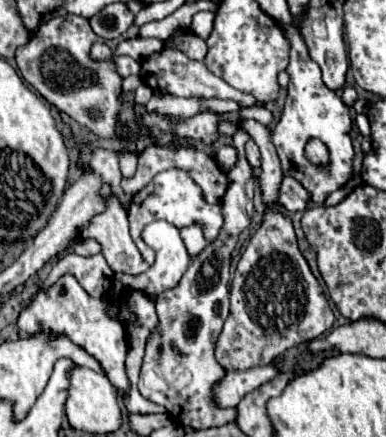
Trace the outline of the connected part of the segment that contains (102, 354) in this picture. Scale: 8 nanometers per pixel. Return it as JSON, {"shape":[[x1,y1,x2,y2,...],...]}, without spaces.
{"shape":[[66,275,62,277,52,289,38,293,30,307,22,309,18,315,18,329,34,335,34,333,48,333,48,337,68,337,74,341,74,345,82,347,88,355,92,355,104,375,110,379,110,383,116,387,118,393,126,393,130,387,130,381,126,377,126,353,128,353,128,341,126,341,126,329,118,321,118,317,112,317,108,313,110,305,106,305,104,299,92,299,80,283]]}

